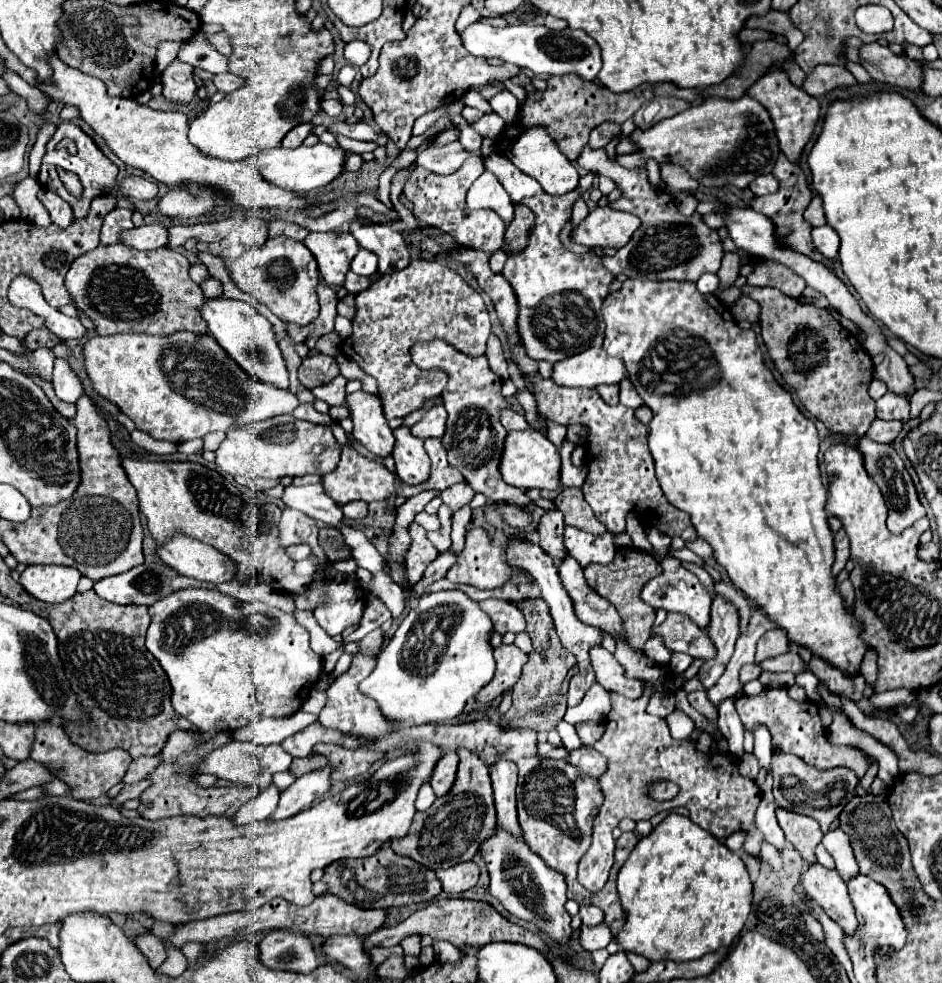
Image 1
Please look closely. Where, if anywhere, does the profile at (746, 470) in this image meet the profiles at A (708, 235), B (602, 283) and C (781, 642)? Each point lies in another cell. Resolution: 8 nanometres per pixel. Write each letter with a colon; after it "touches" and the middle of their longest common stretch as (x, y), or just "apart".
A: touches (662, 279)
B: touches (604, 320)
C: touches (786, 635)

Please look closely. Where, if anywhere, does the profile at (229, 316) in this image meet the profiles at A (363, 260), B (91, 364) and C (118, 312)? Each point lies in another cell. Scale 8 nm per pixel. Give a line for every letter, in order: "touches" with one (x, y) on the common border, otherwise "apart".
A: apart
B: touches (243, 368)
C: touches (203, 318)

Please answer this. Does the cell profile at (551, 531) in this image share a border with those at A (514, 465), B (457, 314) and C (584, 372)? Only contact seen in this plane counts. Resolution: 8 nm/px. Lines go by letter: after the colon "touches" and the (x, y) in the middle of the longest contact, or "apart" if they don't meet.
A: apart
B: apart
C: apart

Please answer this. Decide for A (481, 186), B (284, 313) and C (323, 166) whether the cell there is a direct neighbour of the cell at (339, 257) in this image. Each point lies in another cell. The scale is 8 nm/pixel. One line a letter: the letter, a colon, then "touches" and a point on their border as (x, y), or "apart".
A: apart
B: touches (315, 259)
C: apart

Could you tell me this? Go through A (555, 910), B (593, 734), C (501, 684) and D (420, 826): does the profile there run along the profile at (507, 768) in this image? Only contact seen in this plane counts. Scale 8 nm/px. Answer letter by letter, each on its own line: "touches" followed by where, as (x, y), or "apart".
A: touches (510, 832)
B: apart
C: apart
D: touches (493, 797)

